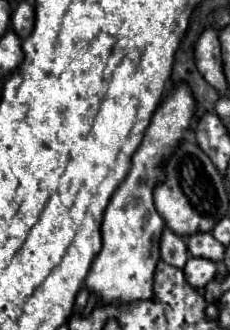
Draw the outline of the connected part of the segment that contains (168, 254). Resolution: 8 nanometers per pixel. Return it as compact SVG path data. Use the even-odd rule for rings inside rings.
M165 227L163 235L161 235L161 243L159 243L159 249L161 249L161 259L173 267L179 267L183 269L187 259L189 259L189 251L187 251L187 245L185 245L185 239L175 235L171 229Z

